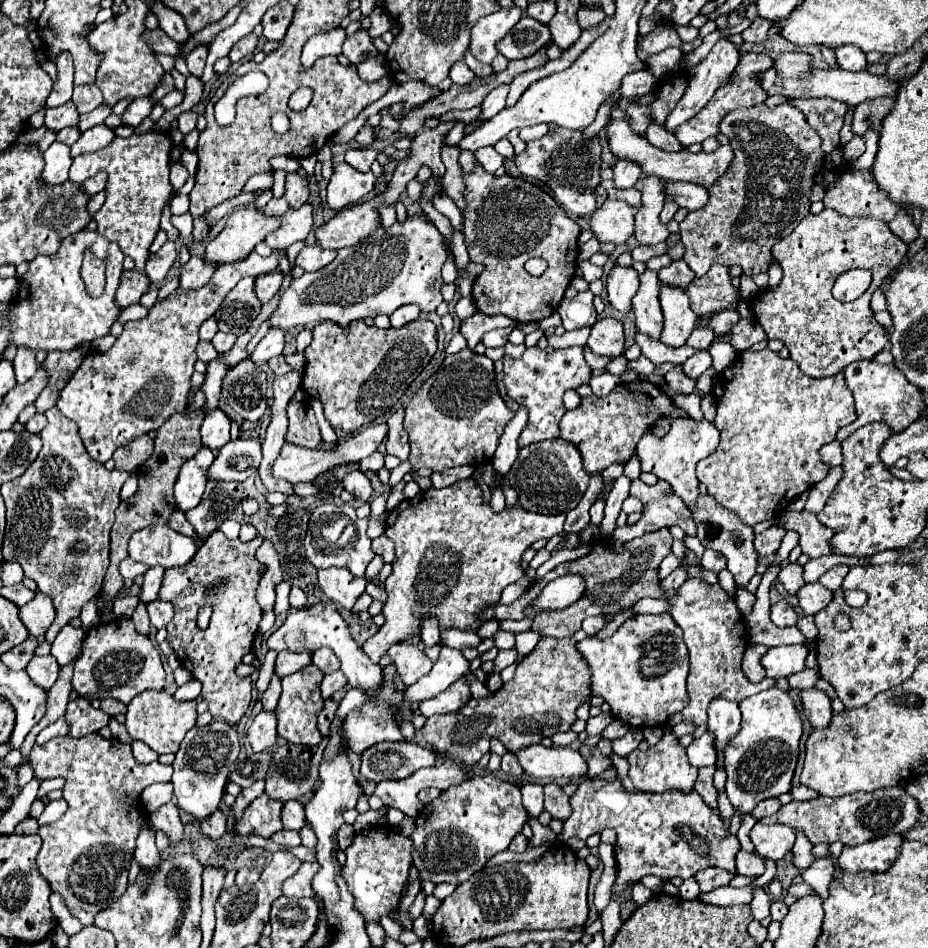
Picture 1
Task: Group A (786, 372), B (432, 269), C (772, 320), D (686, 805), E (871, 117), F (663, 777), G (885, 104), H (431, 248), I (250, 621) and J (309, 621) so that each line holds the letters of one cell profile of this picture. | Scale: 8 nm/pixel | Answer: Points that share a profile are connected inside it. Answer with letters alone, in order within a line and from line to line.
A
B H
C
D
E G
F
I
J

